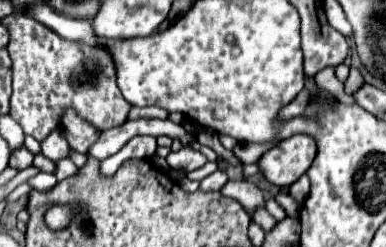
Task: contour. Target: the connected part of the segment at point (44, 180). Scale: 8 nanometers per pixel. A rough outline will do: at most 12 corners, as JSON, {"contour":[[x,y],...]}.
{"contour":[[38,173],[26,183],[36,183],[38,191],[52,189],[56,177],[50,173]]}

